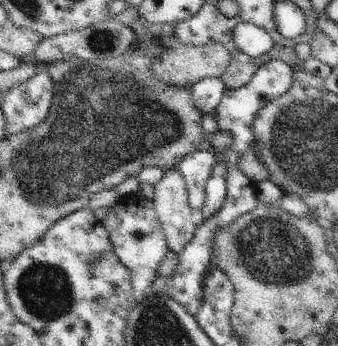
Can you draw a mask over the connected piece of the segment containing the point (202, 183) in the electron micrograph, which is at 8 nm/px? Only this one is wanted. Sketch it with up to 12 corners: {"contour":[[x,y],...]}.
{"contour":[[205,149],[184,157],[176,167],[184,176],[189,204],[198,211],[216,164]]}

